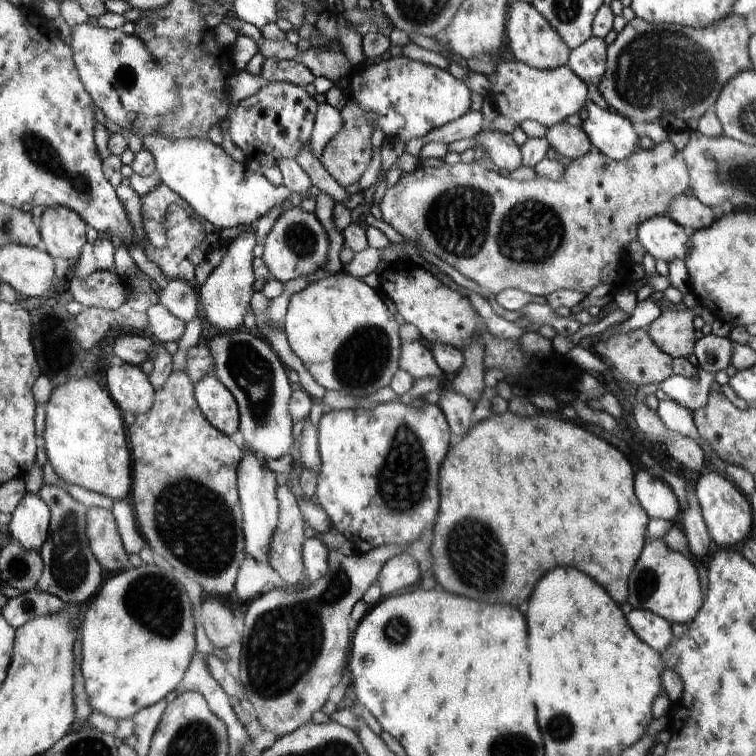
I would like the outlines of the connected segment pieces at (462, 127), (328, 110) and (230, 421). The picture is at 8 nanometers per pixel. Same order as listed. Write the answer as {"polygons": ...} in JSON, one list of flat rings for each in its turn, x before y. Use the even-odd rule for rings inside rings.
{"polygons":[[[468,111,459,119,453,120,440,128,432,129,422,140,424,144,430,141,450,144,463,138,475,137,482,131,482,115,480,111]],[[325,102,317,106,315,123,309,138,310,148,316,158,320,158,324,146,341,130,343,120,340,111,332,108,332,105]],[[214,374,206,375,194,385,195,399,204,418,226,436,239,429,239,408,224,382]]]}

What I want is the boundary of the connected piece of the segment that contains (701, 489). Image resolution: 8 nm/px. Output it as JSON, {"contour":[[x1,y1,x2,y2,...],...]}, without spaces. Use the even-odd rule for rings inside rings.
{"contour":[[720,473,701,474,695,482,697,503,711,539,722,548,731,548,734,544,748,538,746,534,753,522,753,512,748,496]]}

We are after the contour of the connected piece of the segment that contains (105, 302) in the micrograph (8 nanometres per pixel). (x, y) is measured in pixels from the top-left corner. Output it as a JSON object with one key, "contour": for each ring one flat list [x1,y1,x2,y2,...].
{"contour":[[96,271,88,278,72,279,69,291,73,300,82,306,99,309,117,309,129,297,129,291,120,282,120,276,112,271]]}

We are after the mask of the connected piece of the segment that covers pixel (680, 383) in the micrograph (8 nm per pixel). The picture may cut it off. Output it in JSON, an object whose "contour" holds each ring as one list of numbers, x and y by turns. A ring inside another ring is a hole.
{"contour":[[695,362,694,367,699,370,696,378,683,377,674,373,662,382,639,386,638,389,641,389,645,395,655,394,658,390,662,390,670,400,686,408,693,416,694,412,706,406,711,393,712,382,715,381,714,374,700,369]]}

